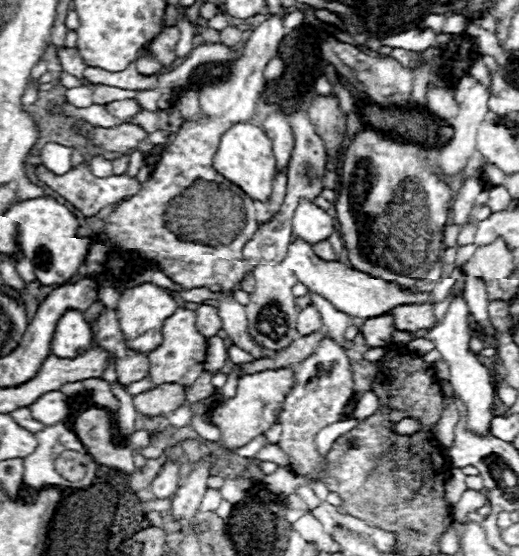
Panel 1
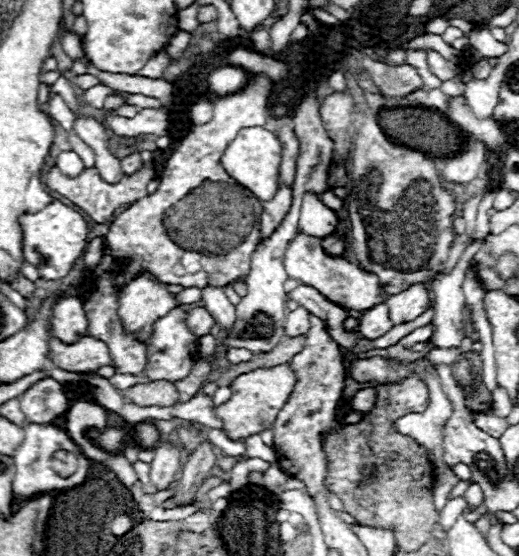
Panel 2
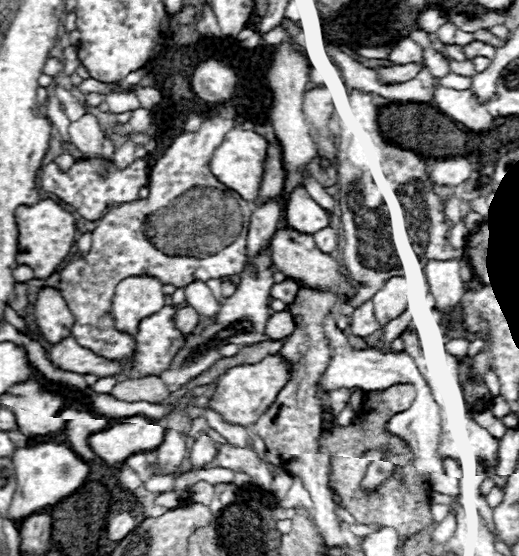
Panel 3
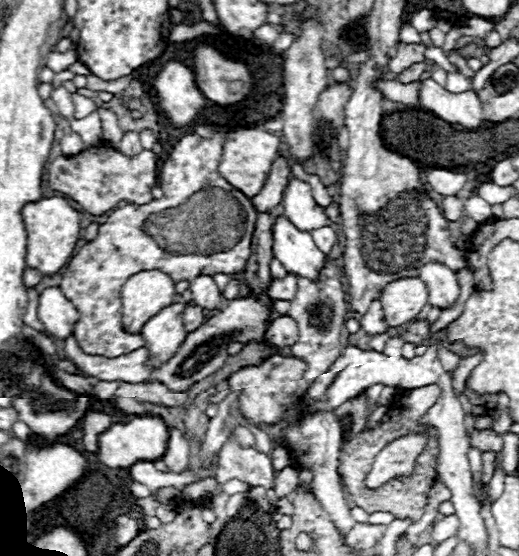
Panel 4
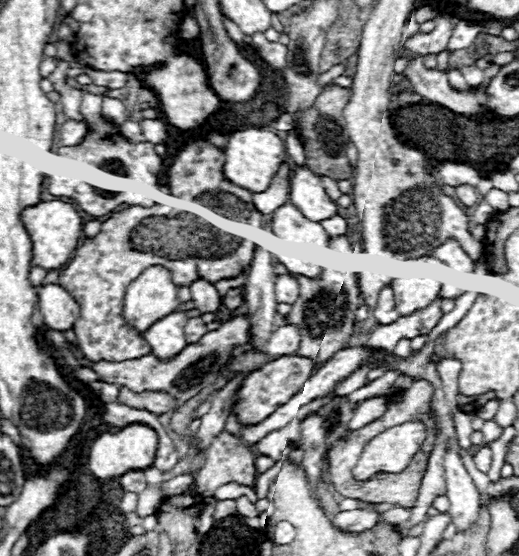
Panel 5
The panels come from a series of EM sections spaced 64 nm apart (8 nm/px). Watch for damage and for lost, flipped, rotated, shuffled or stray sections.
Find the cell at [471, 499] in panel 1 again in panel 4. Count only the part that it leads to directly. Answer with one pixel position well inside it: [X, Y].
[449, 525]

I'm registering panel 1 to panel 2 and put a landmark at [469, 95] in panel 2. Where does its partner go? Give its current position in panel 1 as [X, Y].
[462, 90]

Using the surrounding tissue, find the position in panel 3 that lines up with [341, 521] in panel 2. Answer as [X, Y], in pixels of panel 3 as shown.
[341, 527]

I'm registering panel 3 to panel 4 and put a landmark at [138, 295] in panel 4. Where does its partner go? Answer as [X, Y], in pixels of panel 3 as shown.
[132, 296]

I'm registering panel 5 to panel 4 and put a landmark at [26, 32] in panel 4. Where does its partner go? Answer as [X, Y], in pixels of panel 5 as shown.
[22, 26]

